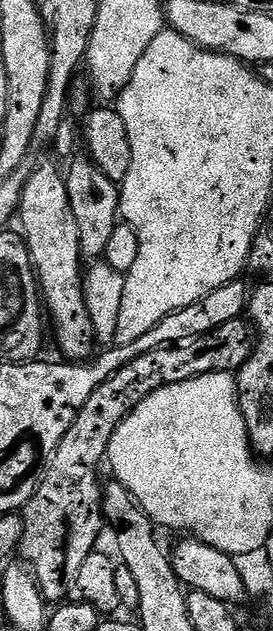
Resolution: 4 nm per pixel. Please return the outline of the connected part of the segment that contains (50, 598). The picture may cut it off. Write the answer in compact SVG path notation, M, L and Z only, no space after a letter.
M242 318L229 321L221 325L211 335L203 335L200 339L188 342L186 345L174 347L158 347L156 351L145 353L137 357L127 367L122 367L111 379L106 379L85 401L81 413L73 421L69 433L61 437L61 445L57 445L55 456L51 458L51 464L39 487L33 493L21 512L23 520L23 540L19 542L18 554L23 555L22 562L26 564L32 575L35 576L35 583L39 586L39 592L43 594L44 600L51 605L59 605L68 598L67 595L76 590L75 582L81 573L81 565L85 565L85 557L96 550L99 534L105 531L105 520L103 517L103 492L99 475L95 472L95 466L107 459L107 450L113 441L113 433L120 427L130 415L132 409L141 405L145 397L152 395L157 389L177 385L181 381L189 381L201 377L205 373L217 373L222 376L226 371L238 372L255 352L256 336L253 334L253 327L250 322Z

